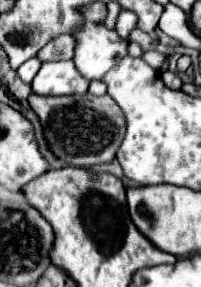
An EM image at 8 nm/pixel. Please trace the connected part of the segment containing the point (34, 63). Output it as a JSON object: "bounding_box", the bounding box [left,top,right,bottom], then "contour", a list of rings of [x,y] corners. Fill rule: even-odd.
{"bounding_box":[17,58,41,84],"contour":[[[31,58],[31,60],[23,62],[23,64],[17,68],[17,74],[21,76],[21,80],[23,80],[25,84],[31,84],[31,80],[33,80],[35,74],[39,72],[39,68],[41,68],[41,60],[39,60],[39,58]]]}

